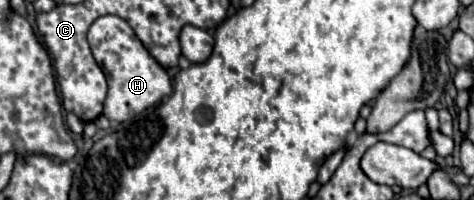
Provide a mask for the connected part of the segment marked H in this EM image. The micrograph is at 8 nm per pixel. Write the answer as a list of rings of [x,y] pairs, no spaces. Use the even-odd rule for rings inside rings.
[[[100,16],[88,30],[88,42],[98,66],[106,72],[108,94],[104,100],[102,114],[110,120],[124,122],[134,114],[160,102],[164,96],[172,94],[172,80],[154,56],[144,48],[134,30],[120,16]]]

